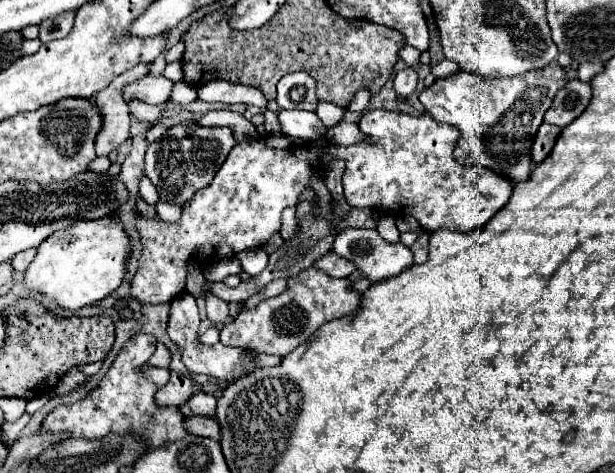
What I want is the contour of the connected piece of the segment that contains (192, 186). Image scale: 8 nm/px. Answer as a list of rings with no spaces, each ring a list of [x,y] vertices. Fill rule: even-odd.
[[[196,122],[172,126],[166,138],[160,138],[150,144],[146,152],[146,176],[156,186],[158,196],[164,202],[184,206],[198,190],[206,188],[212,182],[234,144],[234,136],[226,126],[206,128]],[[188,128],[194,128],[194,136],[188,134]]]

